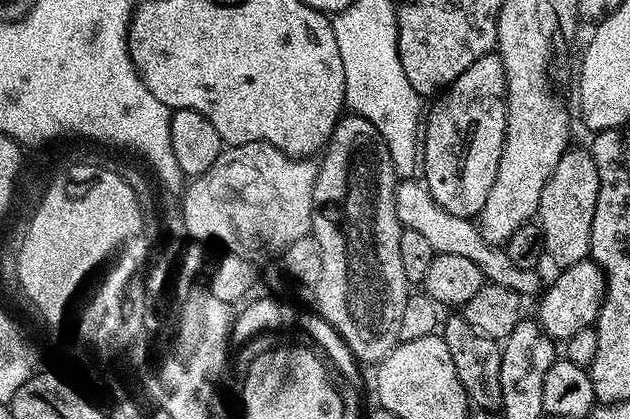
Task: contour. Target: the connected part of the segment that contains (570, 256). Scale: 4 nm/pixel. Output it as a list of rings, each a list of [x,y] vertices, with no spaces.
[[[574,146],[559,157],[555,173],[543,185],[543,197],[537,207],[544,254],[564,269],[590,258],[591,221],[595,221],[595,205],[599,201],[599,169],[593,160],[592,150]]]

